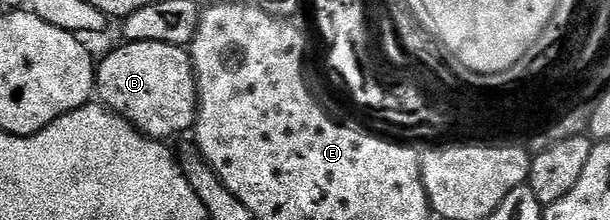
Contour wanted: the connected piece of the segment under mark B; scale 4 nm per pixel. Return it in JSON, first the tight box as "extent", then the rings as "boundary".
{"extent":[96,41,198,139],"boundary":[[[126,41],[119,49],[112,50],[103,61],[97,62],[96,97],[110,112],[122,117],[143,137],[167,139],[166,137],[174,137],[177,133],[189,134],[198,117],[198,88],[189,52],[183,46],[172,43]]]}

